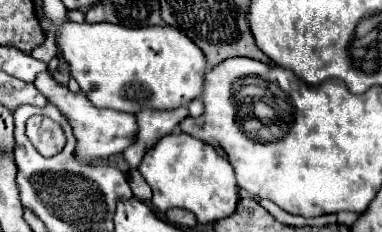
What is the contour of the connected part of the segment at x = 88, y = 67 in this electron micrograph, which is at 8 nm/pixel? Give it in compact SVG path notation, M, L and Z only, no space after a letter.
M42 18L42 24L46 30L50 30L56 36L62 56L70 64L72 76L78 80L80 88L88 94L92 104L96 104L98 108L112 108L130 114L142 108L176 110L188 106L194 98L202 96L208 62L204 60L204 52L200 52L200 48L196 48L196 44L192 44L192 40L184 36L184 32L176 32L176 28L168 28L168 26L128 28L120 24L66 22L60 30L54 30L54 26L46 18Z

